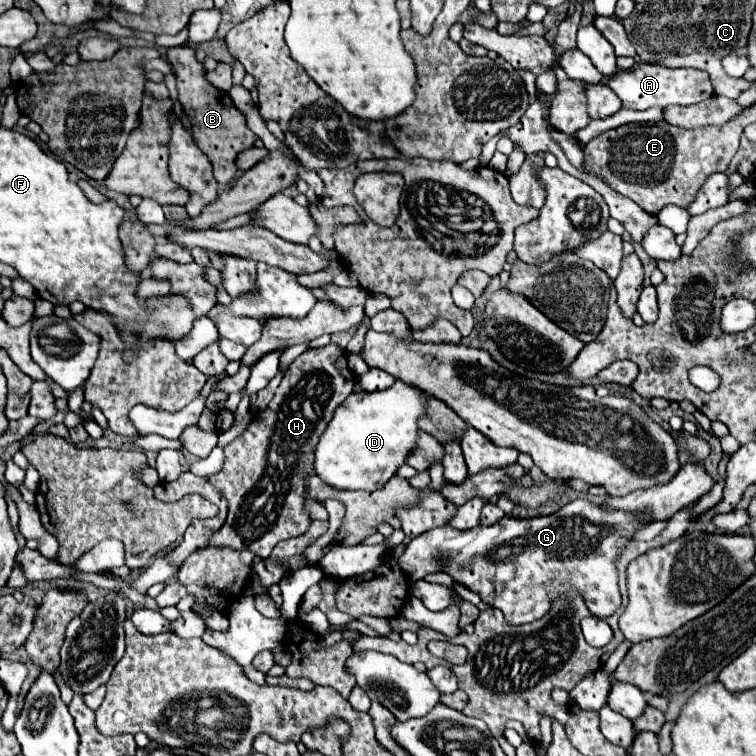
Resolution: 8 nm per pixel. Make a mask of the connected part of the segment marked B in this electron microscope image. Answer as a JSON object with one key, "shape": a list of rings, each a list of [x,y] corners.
{"shape":[[[171,47],[167,51],[167,59],[175,69],[177,77],[177,93],[179,93],[179,103],[183,105],[183,111],[189,117],[191,123],[191,133],[195,137],[197,147],[209,157],[213,165],[213,175],[219,185],[229,185],[237,177],[237,165],[235,159],[241,151],[251,149],[255,141],[259,139],[249,127],[245,113],[235,107],[231,97],[219,89],[215,89],[203,75],[201,63],[195,59],[195,49],[191,47]]]}

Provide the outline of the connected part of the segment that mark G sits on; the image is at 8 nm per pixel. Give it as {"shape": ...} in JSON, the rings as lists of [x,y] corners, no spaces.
{"shape":[[[575,499],[547,517],[515,519],[505,515],[495,525],[469,531],[435,527],[415,537],[399,563],[411,581],[435,571],[449,573],[455,581],[477,591],[485,603],[501,609],[509,625],[543,617],[551,601],[567,587],[579,587],[595,617],[609,617],[621,605],[613,561],[637,529],[637,519],[629,513],[603,511],[601,505]]]}

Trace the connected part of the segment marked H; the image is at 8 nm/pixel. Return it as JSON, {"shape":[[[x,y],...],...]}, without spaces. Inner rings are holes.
{"shape":[[[329,343],[327,347],[319,349],[307,349],[289,365],[269,407],[263,413],[257,413],[249,423],[249,427],[245,429],[245,433],[223,449],[225,451],[223,469],[207,477],[211,485],[219,489],[219,493],[225,493],[229,503],[229,515],[223,527],[215,535],[211,535],[211,541],[205,547],[229,547],[235,551],[251,551],[261,559],[267,559],[271,549],[279,541],[303,535],[307,531],[311,519],[303,511],[303,501],[305,501],[307,477],[313,471],[313,451],[319,443],[321,433],[331,421],[335,409],[347,399],[349,393],[354,391],[356,382],[353,381],[356,380],[357,377],[351,373],[347,365],[347,353],[335,343]]]}

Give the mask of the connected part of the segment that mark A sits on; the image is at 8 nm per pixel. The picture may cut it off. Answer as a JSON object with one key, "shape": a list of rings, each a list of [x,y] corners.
{"shape":[[[639,63],[631,71],[615,71],[605,83],[621,99],[623,107],[645,111],[649,107],[667,107],[667,105],[695,105],[713,95],[709,73],[693,67],[663,67],[657,63]]]}

